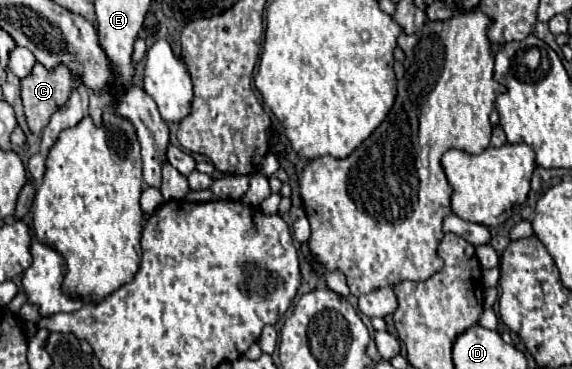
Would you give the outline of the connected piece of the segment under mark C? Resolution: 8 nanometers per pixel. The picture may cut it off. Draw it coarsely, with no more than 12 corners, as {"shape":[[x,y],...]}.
{"shape":[[34,65],[22,79],[22,103],[30,131],[40,135],[52,113],[78,87],[56,67]]}

